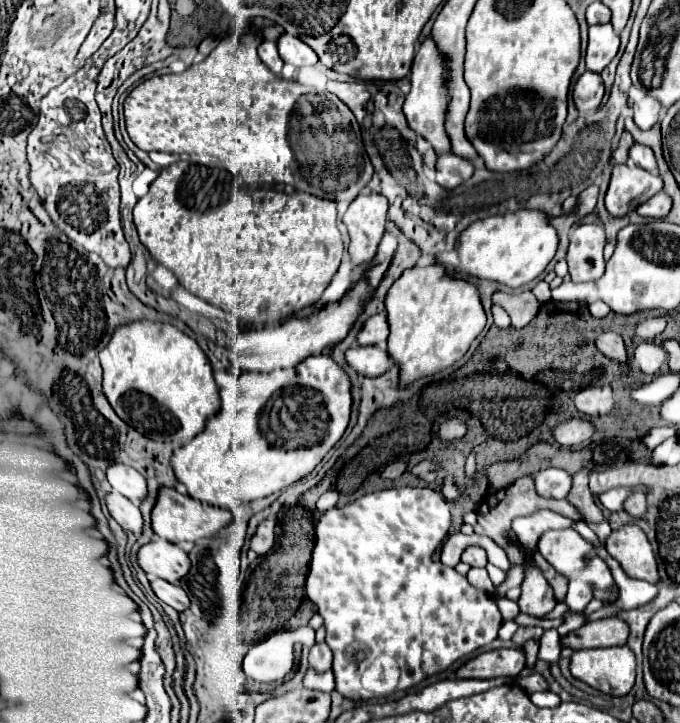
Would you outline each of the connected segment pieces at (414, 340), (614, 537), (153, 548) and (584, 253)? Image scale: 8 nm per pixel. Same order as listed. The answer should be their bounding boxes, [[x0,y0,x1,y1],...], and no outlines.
[[384,264,486,388],[610,524,658,582],[138,538,190,584],[568,224,604,282]]

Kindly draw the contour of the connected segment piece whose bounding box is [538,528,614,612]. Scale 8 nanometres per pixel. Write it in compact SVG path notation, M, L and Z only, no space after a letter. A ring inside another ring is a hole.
M564 528L564 530L548 530L542 538L540 538L540 546L538 546L540 554L556 568L558 574L562 574L568 580L568 594L566 594L566 604L570 610L582 612L588 602L594 598L594 590L606 590L608 586L614 584L612 574L606 566L606 562L598 555L593 556L590 560L586 560L584 556L594 551L576 530L572 528Z

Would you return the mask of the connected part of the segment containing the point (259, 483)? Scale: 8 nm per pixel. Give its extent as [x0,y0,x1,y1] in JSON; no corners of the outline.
[172,352,350,508]

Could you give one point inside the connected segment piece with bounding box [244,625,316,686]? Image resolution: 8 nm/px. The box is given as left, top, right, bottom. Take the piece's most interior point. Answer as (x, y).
(269, 662)

